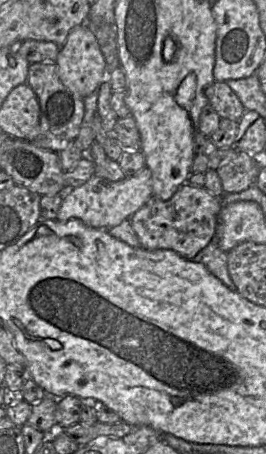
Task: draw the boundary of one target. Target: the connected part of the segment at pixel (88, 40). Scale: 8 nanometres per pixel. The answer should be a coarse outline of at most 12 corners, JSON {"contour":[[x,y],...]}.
{"contour":[[84,23],[71,30],[55,64],[83,99],[110,76]]}

